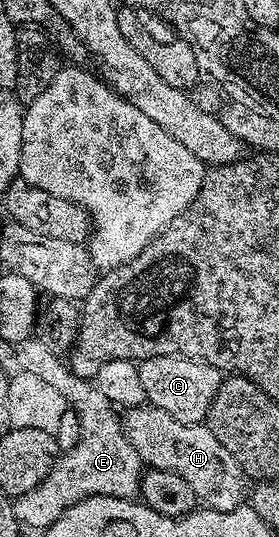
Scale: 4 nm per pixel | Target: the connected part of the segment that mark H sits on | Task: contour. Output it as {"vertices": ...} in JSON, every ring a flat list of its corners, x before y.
{"vertices":[[150,404,128,409,126,414,122,424,127,432,127,439,131,441,133,448,137,448,150,469,177,472,177,476,182,476,188,482,196,499,208,510,229,512,244,505,249,494,248,479,237,460,233,460,233,456,229,456,229,452,221,448,221,440,213,436,207,425,181,424,181,420,173,420,169,412,158,410]]}

